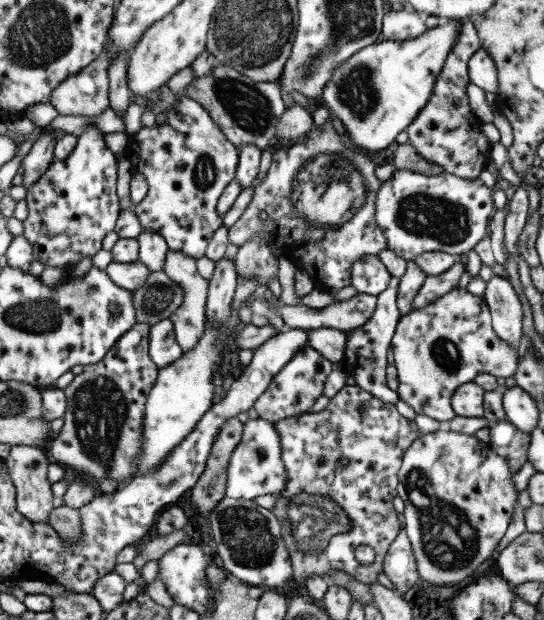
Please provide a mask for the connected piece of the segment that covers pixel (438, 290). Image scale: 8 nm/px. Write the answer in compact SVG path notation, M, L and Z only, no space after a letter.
M457 259L448 270L437 275L425 275L420 290L416 292L416 296L414 296L414 300L412 300L411 310L422 308L432 303L440 296L446 295L446 292L450 292L452 288L457 287L458 278L460 278L460 275L464 271L465 266L462 267L459 259Z

